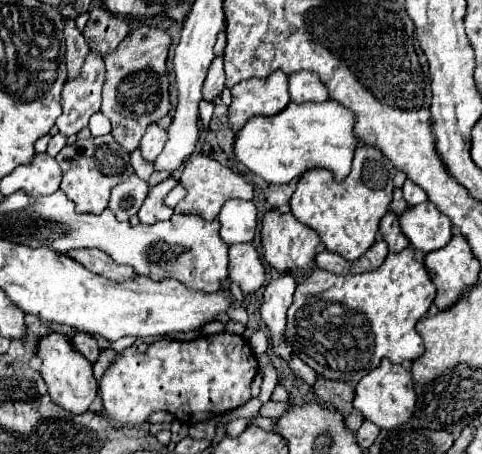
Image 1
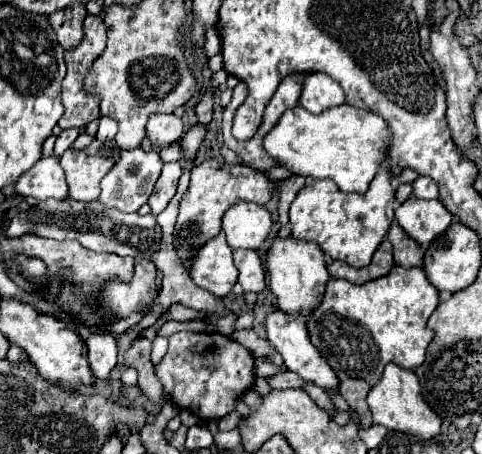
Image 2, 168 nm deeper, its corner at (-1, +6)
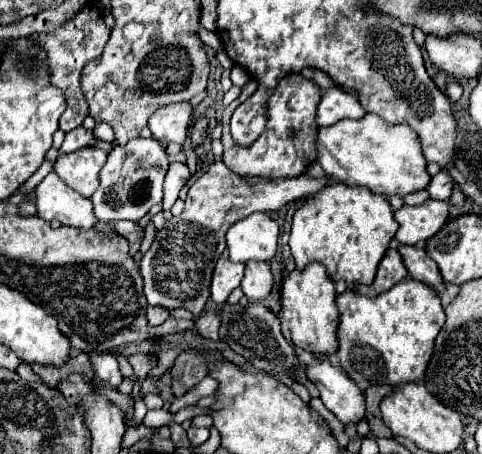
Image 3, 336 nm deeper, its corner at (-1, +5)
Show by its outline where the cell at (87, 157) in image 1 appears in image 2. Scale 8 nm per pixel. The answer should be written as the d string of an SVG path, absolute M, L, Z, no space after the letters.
M94 139L84 151L68 149L60 157L66 173L70 197L76 201L96 201L100 195L100 181L120 159L120 147L114 141Z

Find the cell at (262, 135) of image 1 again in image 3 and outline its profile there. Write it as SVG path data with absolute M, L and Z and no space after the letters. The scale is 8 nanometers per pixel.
M366 114L364 118L344 118L332 126L318 128L316 138L316 162L322 166L328 178L334 178L346 186L366 186L376 194L410 194L428 186L426 162L420 150L416 134L410 126L388 124L378 114Z

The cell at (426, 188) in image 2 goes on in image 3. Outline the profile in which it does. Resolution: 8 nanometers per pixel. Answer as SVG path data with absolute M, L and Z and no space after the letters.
M438 172L438 174L430 180L430 184L428 184L426 190L430 192L430 198L448 200L450 194L452 194L452 178L450 178L446 172Z

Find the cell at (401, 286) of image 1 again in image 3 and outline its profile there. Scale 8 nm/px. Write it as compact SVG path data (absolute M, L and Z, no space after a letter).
M410 276L402 278L388 292L366 298L354 290L336 296L340 324L336 330L338 350L334 360L340 368L360 386L372 384L406 384L424 376L434 350L434 338L444 326L444 308L438 292L424 284L414 282Z

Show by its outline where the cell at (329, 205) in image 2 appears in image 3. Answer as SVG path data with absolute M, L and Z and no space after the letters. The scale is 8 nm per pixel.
M340 182L326 184L320 192L306 198L294 212L290 250L296 260L296 268L304 268L316 260L328 268L330 278L346 280L348 288L354 284L372 284L378 262L388 250L390 240L398 230L394 210L384 194L370 190L342 190Z

